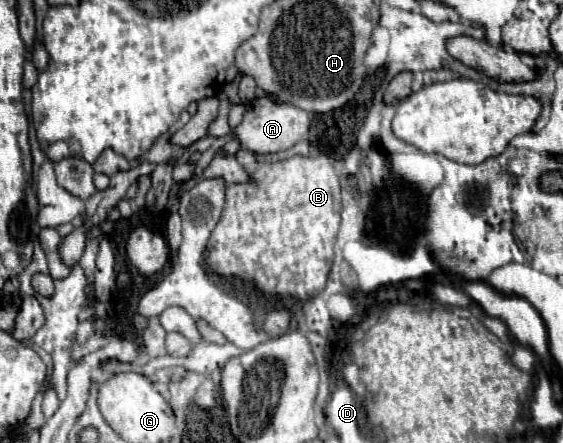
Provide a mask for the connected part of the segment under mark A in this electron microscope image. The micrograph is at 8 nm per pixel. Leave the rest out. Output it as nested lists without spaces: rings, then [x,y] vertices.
[[[264,96],[256,98],[250,106],[246,106],[242,122],[232,132],[240,140],[242,150],[248,150],[252,154],[270,154],[288,150],[296,142],[308,138],[308,128],[310,128],[310,114],[306,110],[300,110],[286,102],[274,102],[270,96]]]

